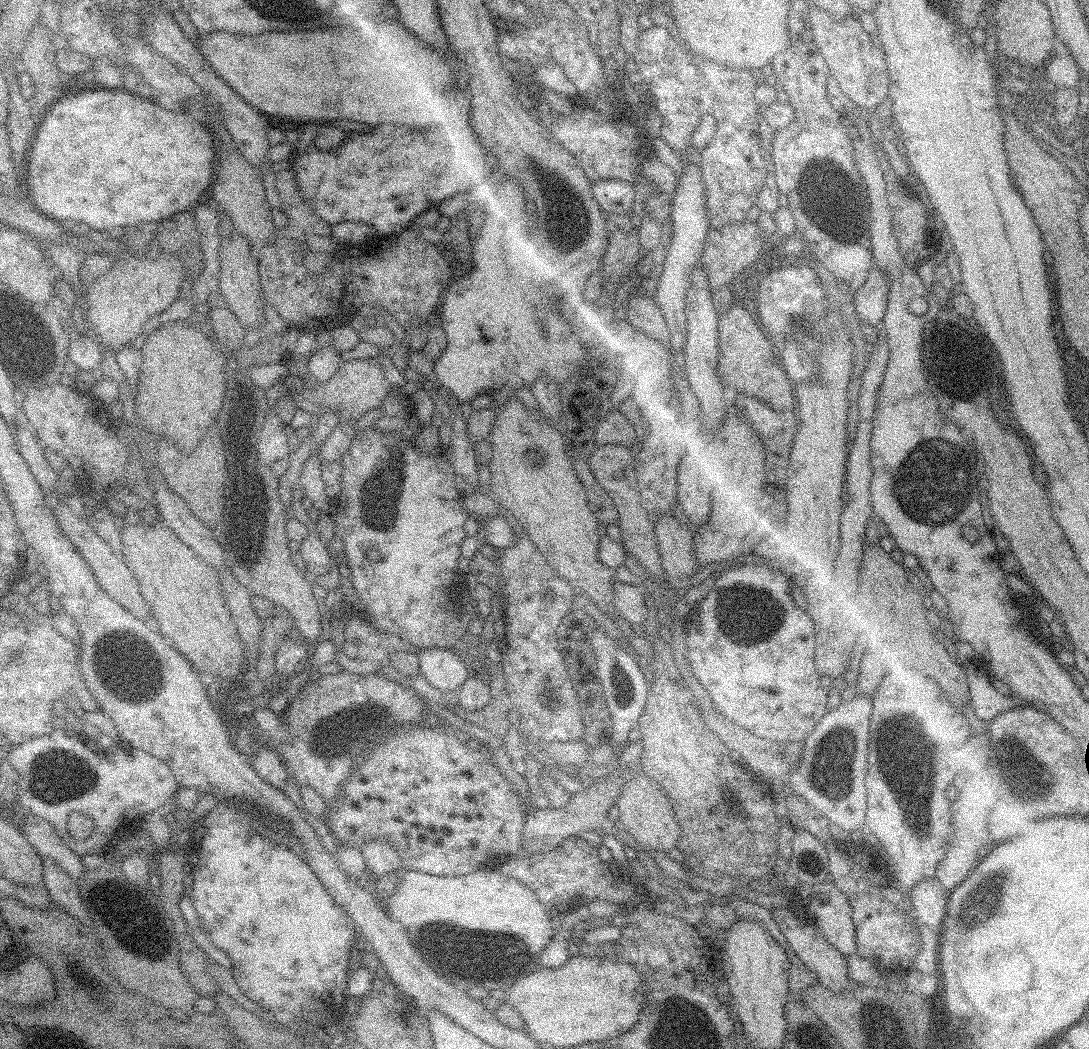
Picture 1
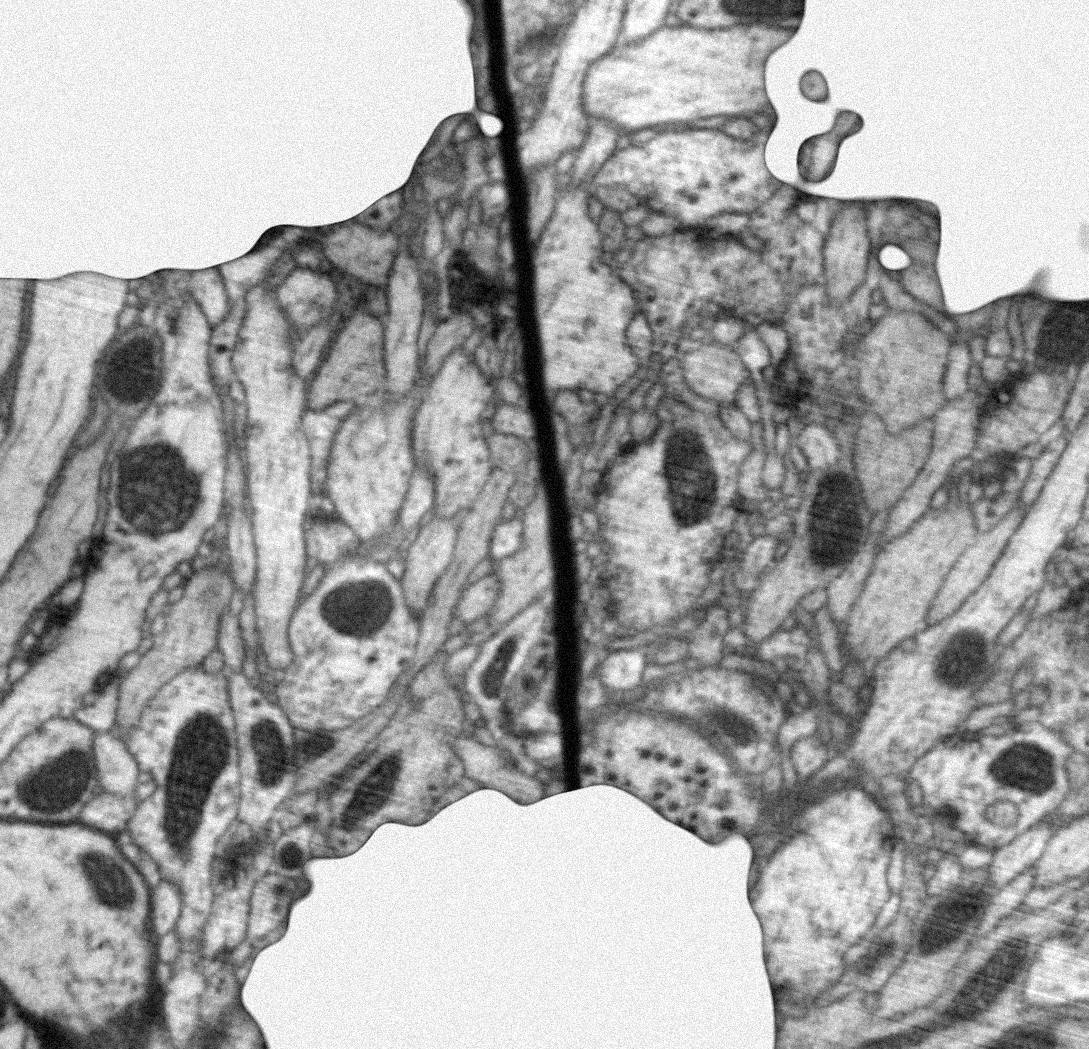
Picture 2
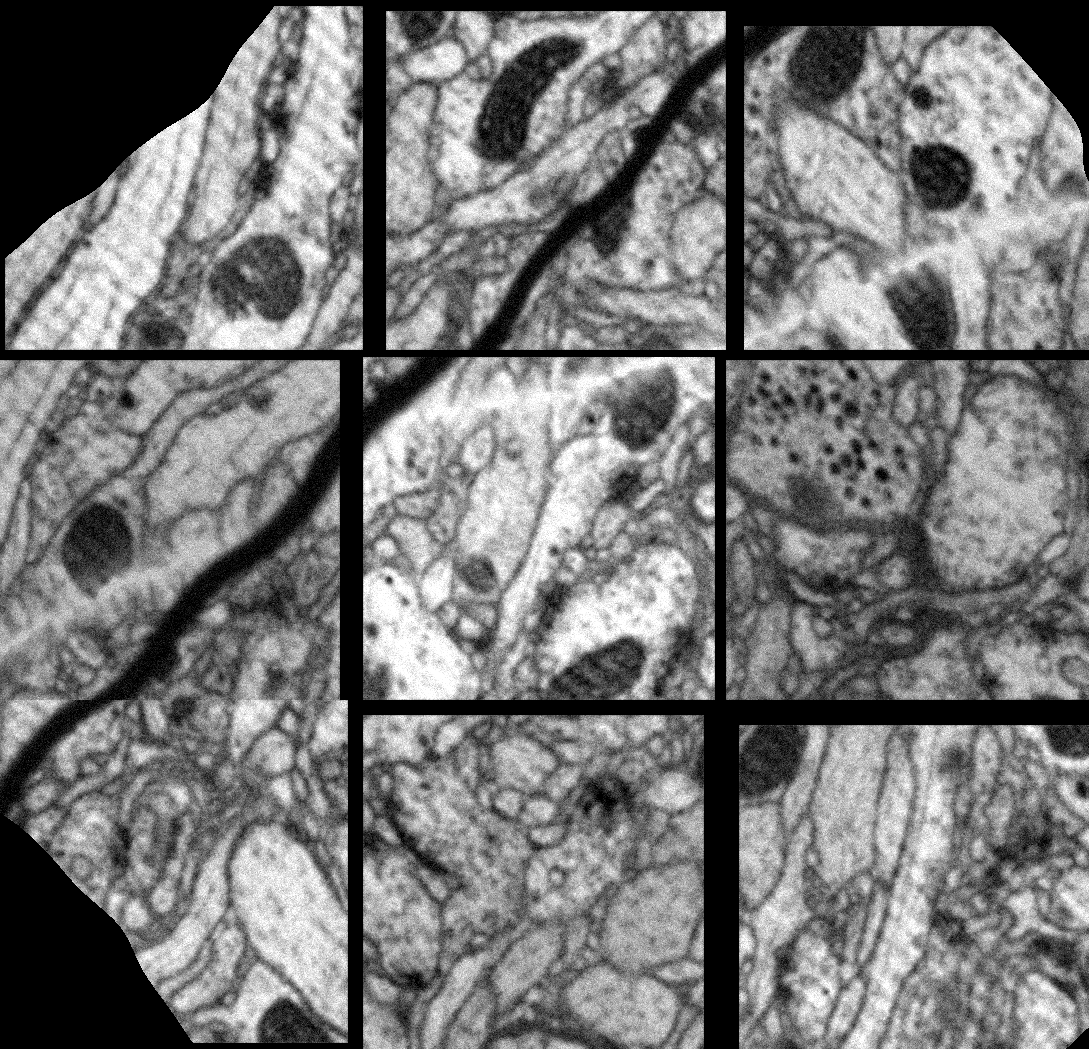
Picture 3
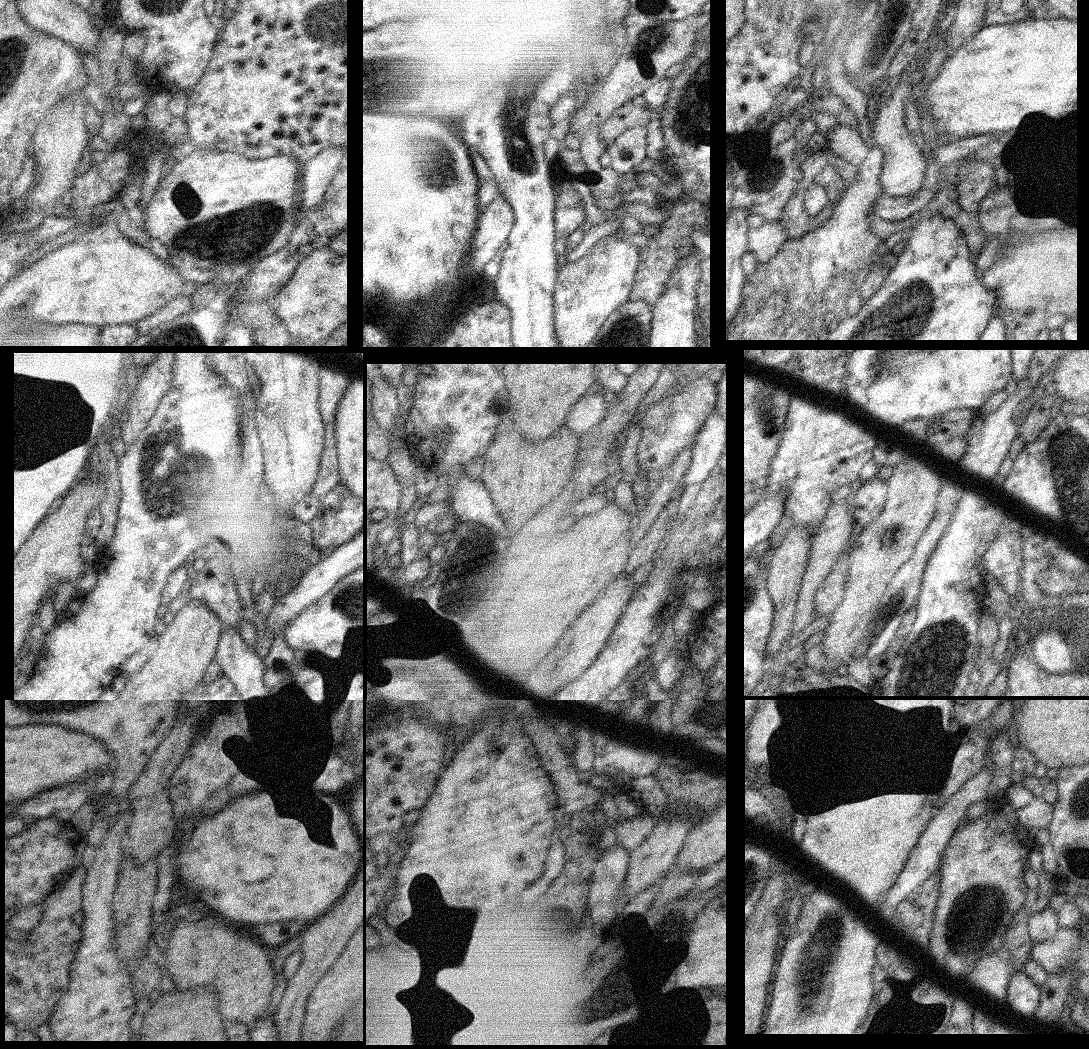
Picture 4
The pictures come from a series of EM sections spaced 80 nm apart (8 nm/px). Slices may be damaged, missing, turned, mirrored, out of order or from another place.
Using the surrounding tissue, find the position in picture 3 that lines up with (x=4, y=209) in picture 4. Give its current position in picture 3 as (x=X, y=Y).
(x=715, y=131)

